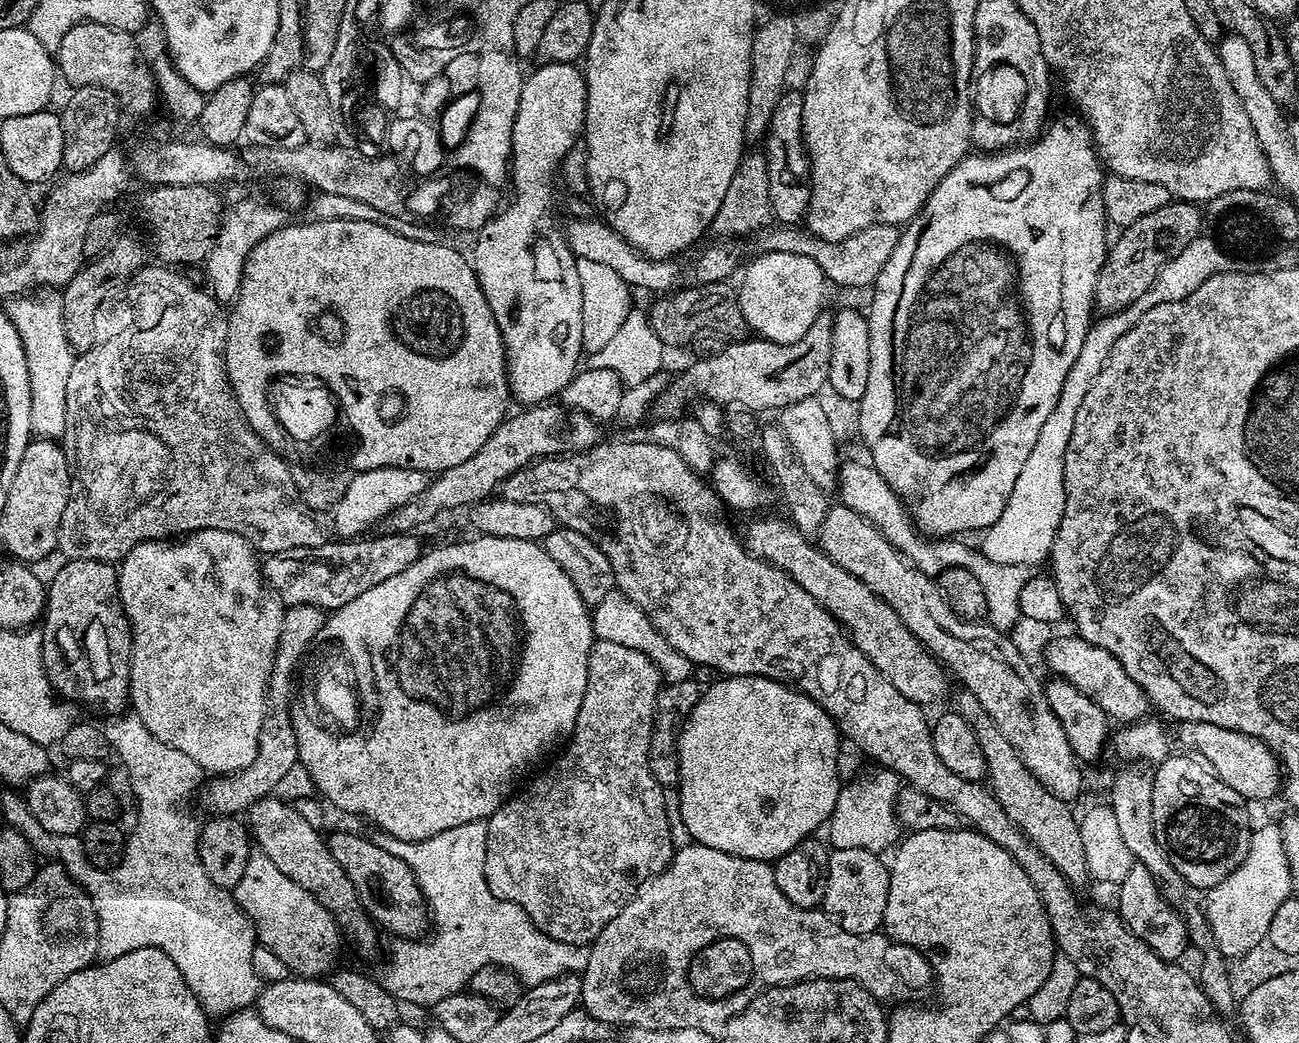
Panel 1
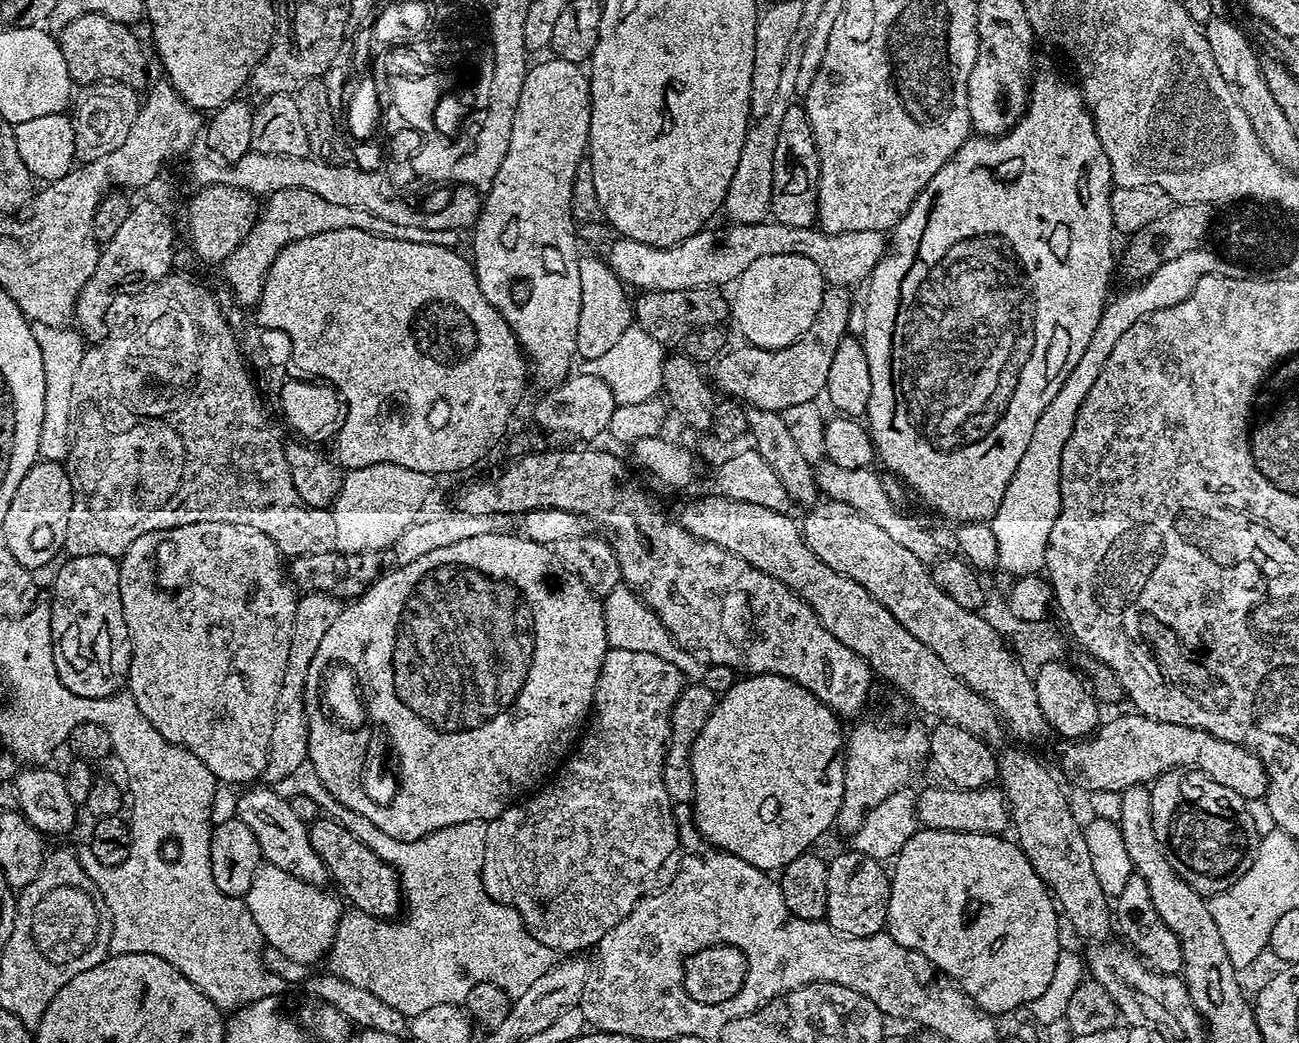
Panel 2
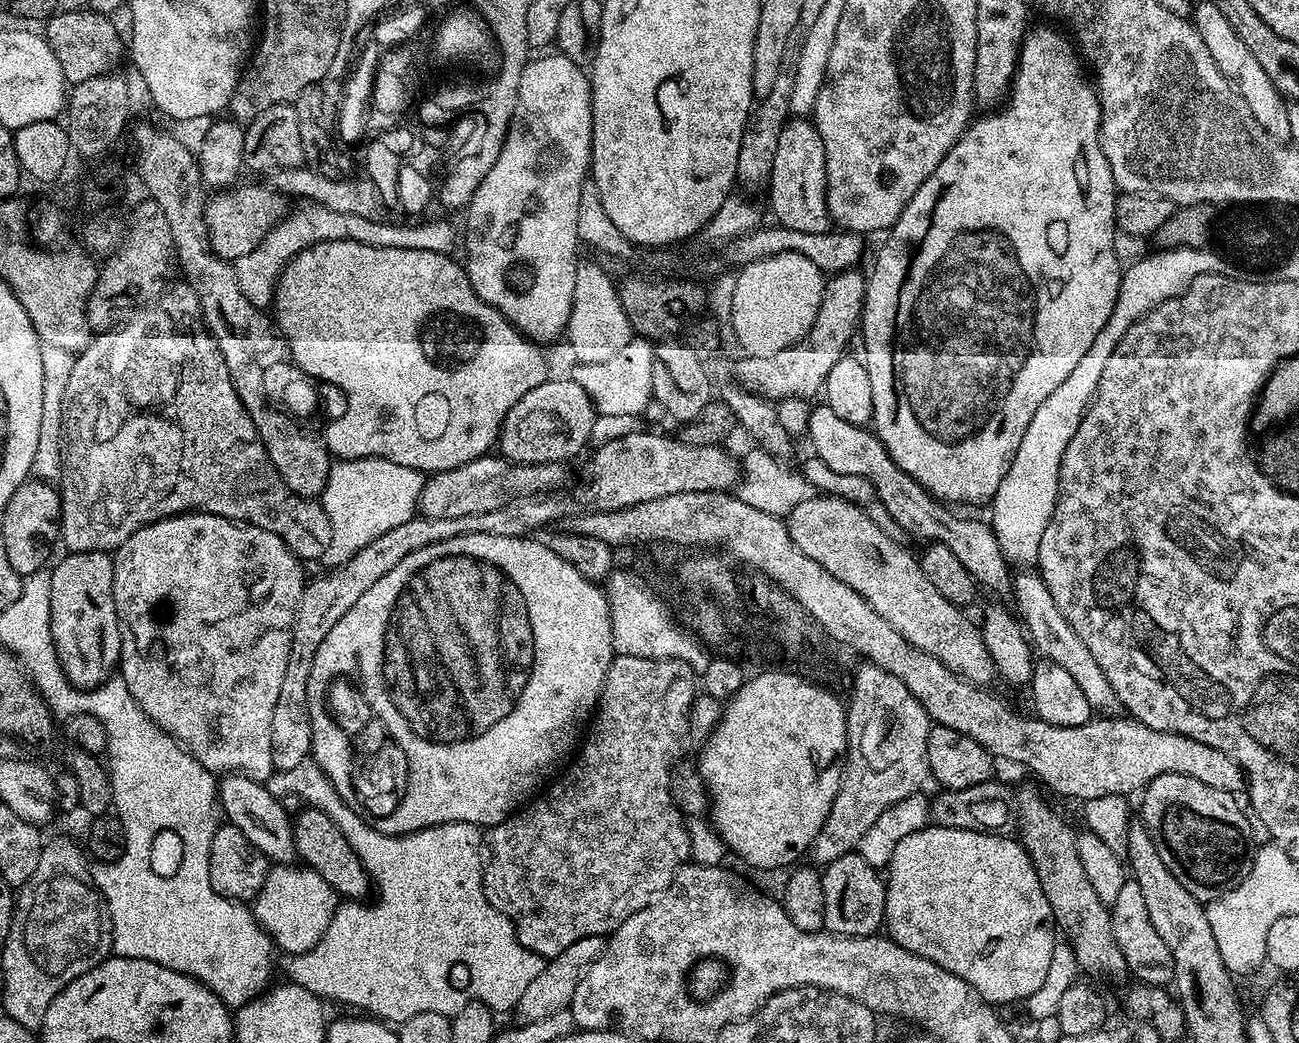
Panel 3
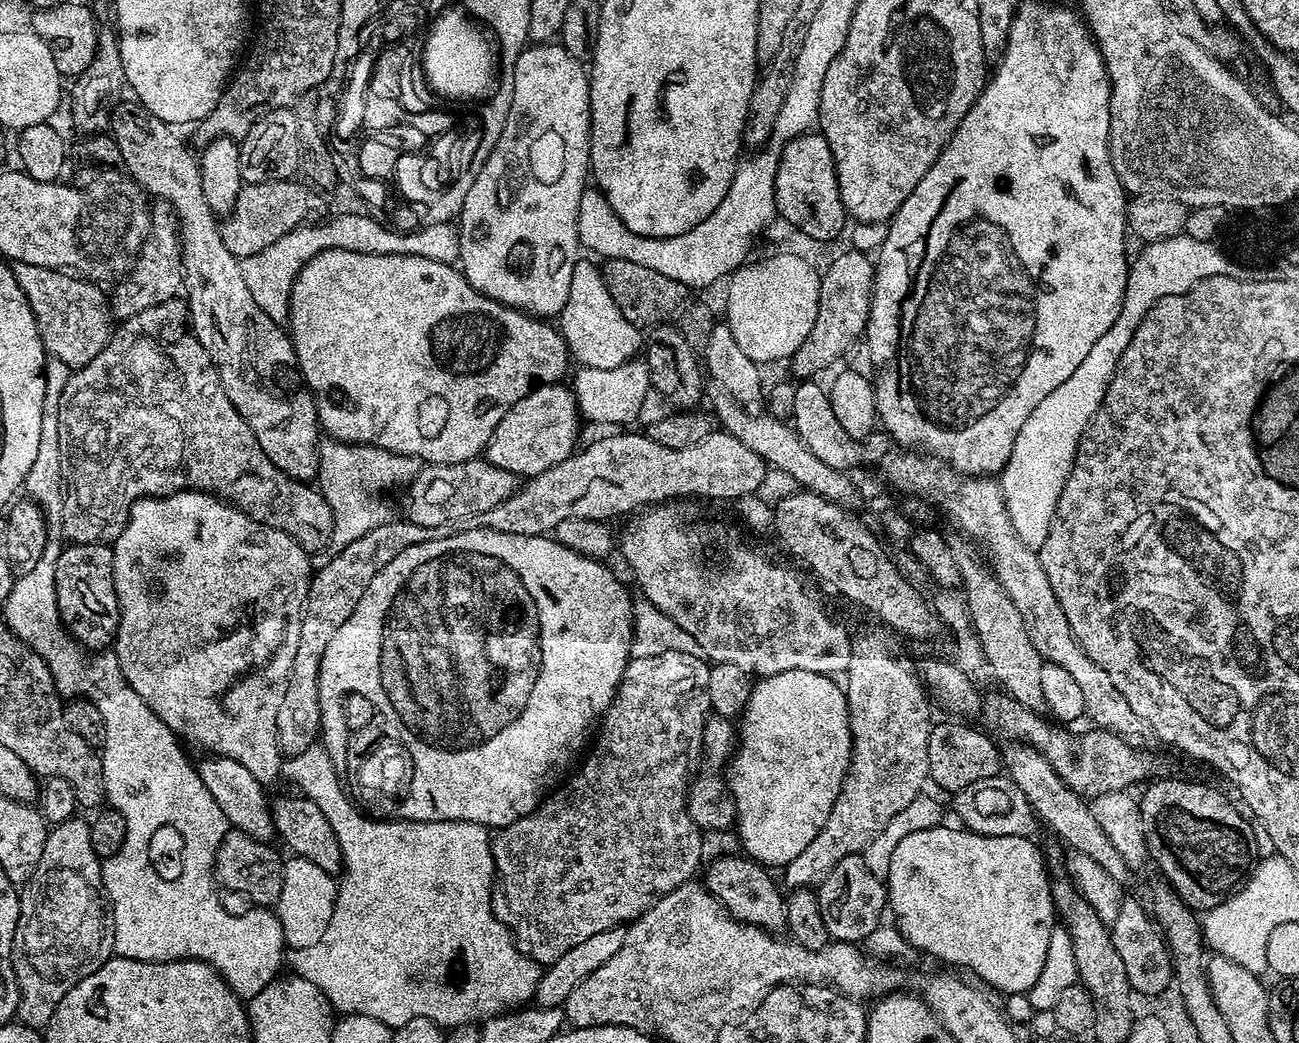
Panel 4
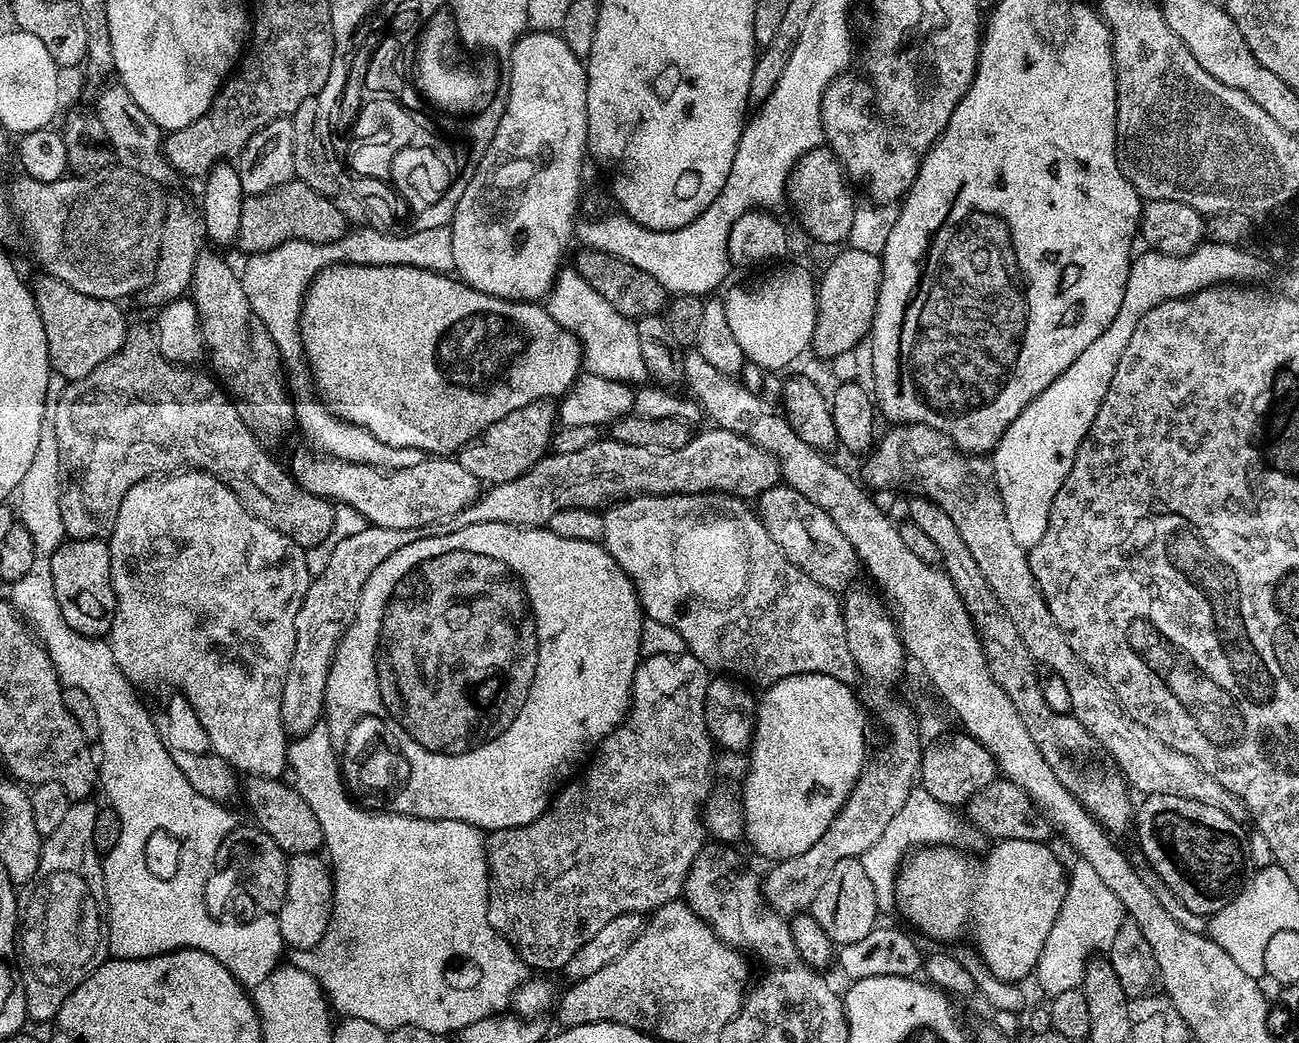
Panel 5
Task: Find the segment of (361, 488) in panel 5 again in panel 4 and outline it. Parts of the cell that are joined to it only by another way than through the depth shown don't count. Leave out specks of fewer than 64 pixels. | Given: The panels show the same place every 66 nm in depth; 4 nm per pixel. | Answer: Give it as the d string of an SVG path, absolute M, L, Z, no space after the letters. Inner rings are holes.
M484 458L467 460L461 464L430 464L421 467L419 474L407 485L407 523L420 527L442 526L446 522L459 522L486 510L494 510L518 490L514 473L499 469Z

